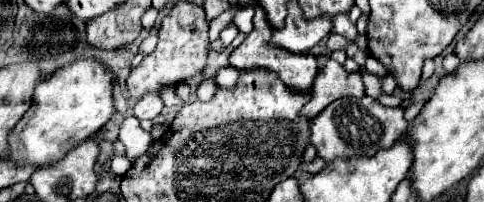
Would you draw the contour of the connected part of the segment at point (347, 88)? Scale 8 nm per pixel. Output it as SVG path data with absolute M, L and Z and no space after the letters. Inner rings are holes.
M329 59L327 65L315 77L315 83L313 83L313 89L311 89L311 101L303 107L301 113L305 117L313 119L335 99L363 97L363 95L365 95L363 73L361 71L349 73L335 59Z

